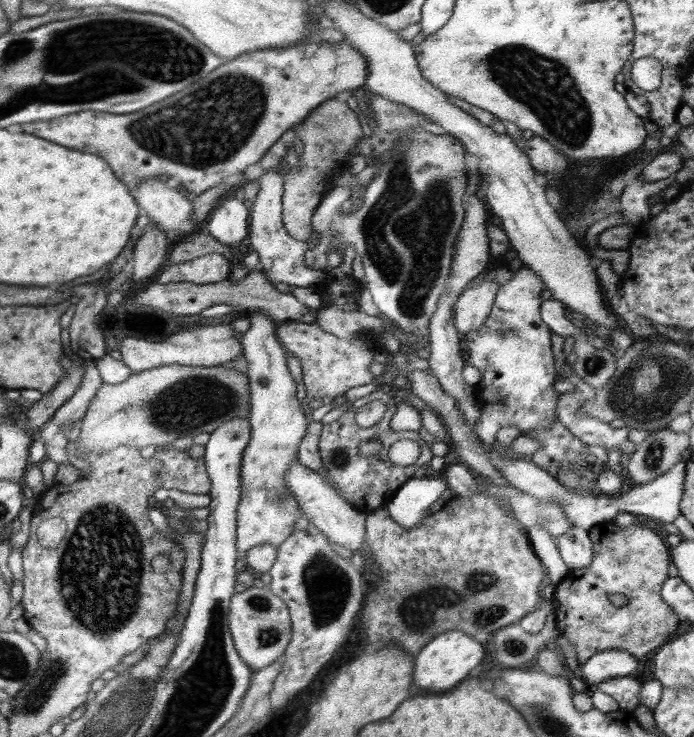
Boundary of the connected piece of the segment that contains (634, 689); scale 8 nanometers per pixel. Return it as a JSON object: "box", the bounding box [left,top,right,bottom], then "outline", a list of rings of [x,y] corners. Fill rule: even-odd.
{"box":[595,675,641,714],"outline":[[[624,675],[599,682],[595,688],[612,696],[618,702],[619,709],[627,711],[630,714],[641,704],[640,687],[641,680]]]}

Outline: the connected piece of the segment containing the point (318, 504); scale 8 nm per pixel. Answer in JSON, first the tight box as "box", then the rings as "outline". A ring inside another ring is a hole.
{"box":[286,460,367,550],"outline":[[[297,460],[286,471],[286,486],[298,501],[301,515],[305,516],[310,524],[321,530],[328,541],[344,546],[348,550],[359,550],[365,541],[365,522],[367,513],[359,511],[338,494],[319,474],[300,464]]]}

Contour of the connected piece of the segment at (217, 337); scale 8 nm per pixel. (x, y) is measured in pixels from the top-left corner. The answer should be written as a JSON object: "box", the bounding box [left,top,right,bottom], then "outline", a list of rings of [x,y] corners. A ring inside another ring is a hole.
{"box":[120,326,243,374],"outline":[[[233,326],[180,328],[172,336],[160,342],[148,342],[140,338],[128,337],[120,346],[123,363],[132,374],[159,368],[165,365],[180,364],[185,366],[233,365],[243,354],[240,335]]]}

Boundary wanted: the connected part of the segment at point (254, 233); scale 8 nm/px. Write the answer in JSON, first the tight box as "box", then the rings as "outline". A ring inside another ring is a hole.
{"box":[248,168,329,288],"outline":[[[276,168],[265,170],[265,173],[258,179],[259,193],[253,202],[252,213],[249,216],[248,241],[256,254],[259,254],[258,277],[269,280],[275,285],[278,282],[285,282],[288,285],[301,286],[302,288],[317,286],[326,280],[329,274],[326,271],[319,272],[308,268],[305,263],[305,255],[311,248],[319,243],[319,234],[314,230],[311,237],[306,241],[299,241],[292,238],[283,225],[282,197],[284,177],[276,171]]]}

